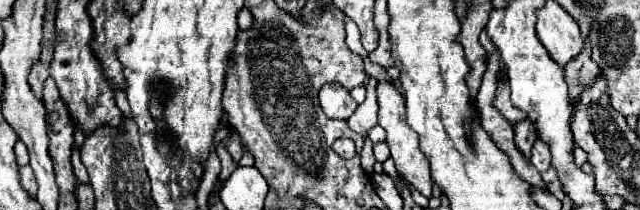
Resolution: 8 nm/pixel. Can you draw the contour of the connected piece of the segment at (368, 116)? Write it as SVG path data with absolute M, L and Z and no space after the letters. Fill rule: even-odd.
M375 79L369 81L367 85L367 97L365 101L357 107L357 111L351 116L351 119L347 119L349 127L359 133L359 135L365 135L369 129L373 129L378 124L378 101L377 95L375 95Z

